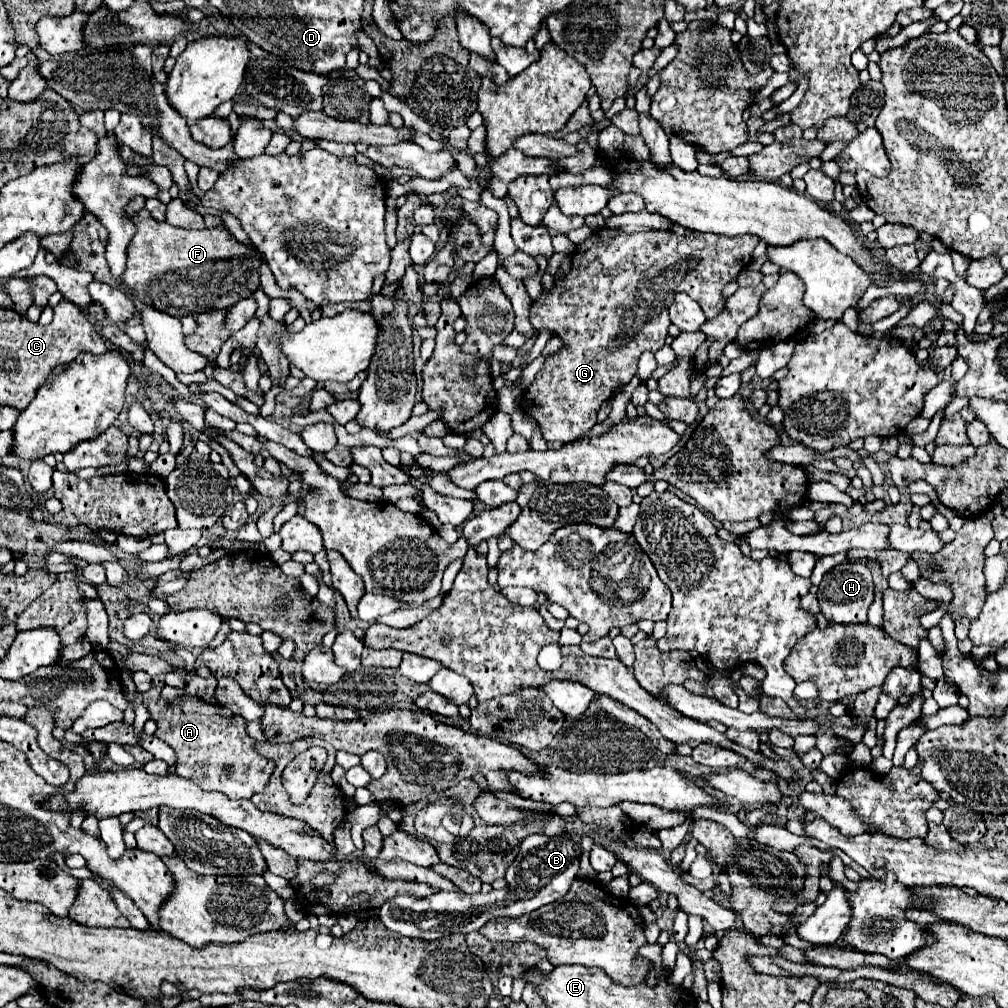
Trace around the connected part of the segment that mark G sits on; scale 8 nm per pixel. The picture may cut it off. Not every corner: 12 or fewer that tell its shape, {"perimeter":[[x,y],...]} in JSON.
{"perimeter":[[601,228],[543,288],[563,340],[523,394],[547,442],[665,344],[677,292],[715,318],[755,236]]}

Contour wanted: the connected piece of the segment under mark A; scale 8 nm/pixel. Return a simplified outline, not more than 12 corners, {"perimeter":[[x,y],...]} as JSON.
{"perimeter":[[197,696],[149,700],[177,774],[251,798],[275,762],[247,720]]}

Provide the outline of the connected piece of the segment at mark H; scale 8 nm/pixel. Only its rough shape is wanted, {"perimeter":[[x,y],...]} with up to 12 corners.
{"perimeter":[[841,562],[819,584],[829,622],[861,624],[873,602],[873,576]]}

